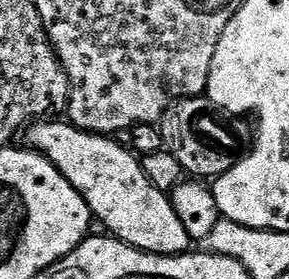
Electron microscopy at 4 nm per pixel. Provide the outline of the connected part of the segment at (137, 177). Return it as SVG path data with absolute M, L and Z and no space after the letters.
M58 121L35 122L25 132L27 144L56 165L84 197L91 216L97 222L99 219L113 238L150 255L184 255L191 250L192 240L176 217L171 196L148 181L139 156L129 146L121 147L114 137L81 131L69 121L54 122Z

